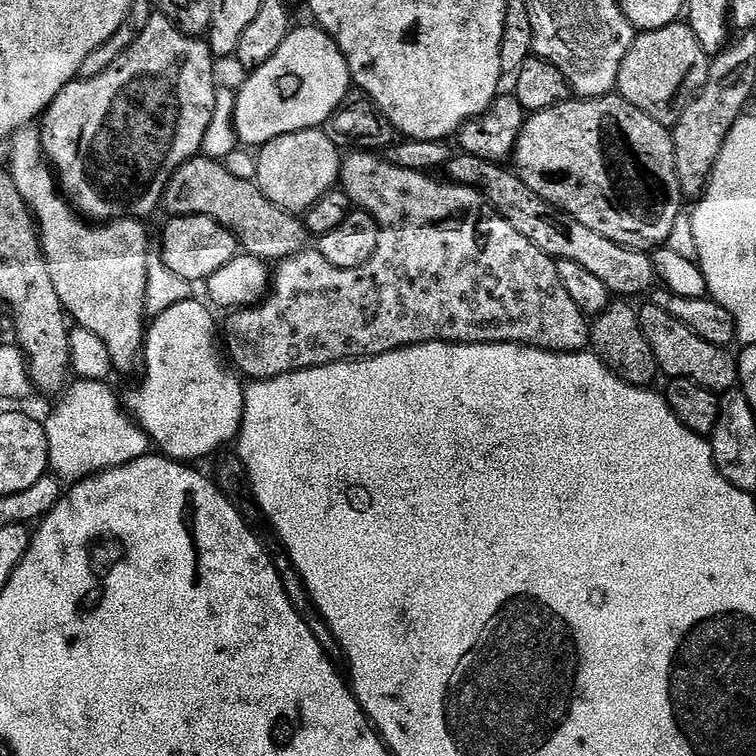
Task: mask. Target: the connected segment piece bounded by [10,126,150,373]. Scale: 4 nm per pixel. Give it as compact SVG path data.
M29 126L20 128L10 137L10 145L12 144L12 164L10 163L10 171L14 178L14 186L18 186L18 194L22 194L22 198L28 204L29 209L35 219L40 238L40 246L44 254L44 261L48 264L50 270L50 278L54 278L54 290L58 290L58 298L62 302L64 311L68 313L69 317L79 327L97 335L102 342L105 343L106 349L109 351L109 356L112 359L112 367L118 373L128 372L132 367L137 367L138 361L141 359L144 351L144 337L146 335L146 320L144 324L144 316L146 317L147 309L147 276L148 276L148 262L150 259L150 252L148 252L148 232L143 228L141 221L136 218L129 218L127 220L109 220L107 222L89 222L68 203L57 179L55 171L51 164L48 163L47 156L44 155L44 143L40 137L40 128L36 126Z

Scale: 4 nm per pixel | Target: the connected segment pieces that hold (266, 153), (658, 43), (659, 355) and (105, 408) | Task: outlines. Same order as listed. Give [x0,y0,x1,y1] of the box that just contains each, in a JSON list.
[[255,128,342,214],[615,22,710,126],[639,302,740,394],[45,380,151,482]]

